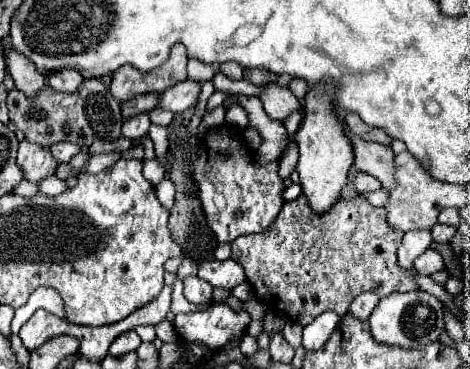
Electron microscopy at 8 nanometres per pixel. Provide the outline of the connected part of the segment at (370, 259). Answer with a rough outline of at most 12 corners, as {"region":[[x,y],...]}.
{"region":[[305,194],[231,258],[265,308],[307,326],[417,290],[401,230],[363,194]]}

